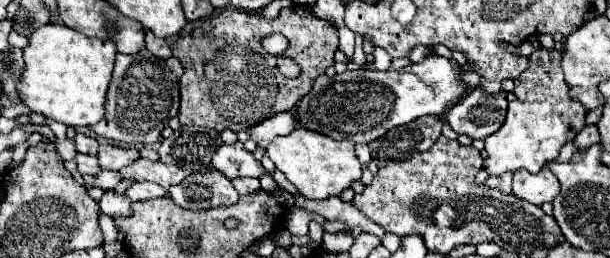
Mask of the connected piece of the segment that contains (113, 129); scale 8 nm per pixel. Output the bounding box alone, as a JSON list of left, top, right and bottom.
[92,48,180,146]

